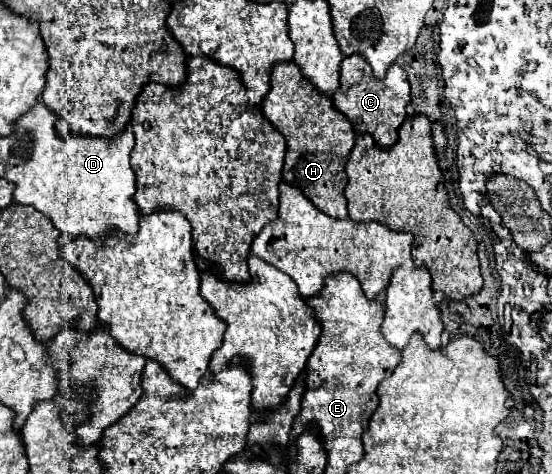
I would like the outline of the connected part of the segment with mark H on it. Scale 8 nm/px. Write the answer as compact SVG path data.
M294 61L274 65L270 85L270 95L262 101L262 113L288 143L282 181L298 187L322 213L334 219L346 219L344 187L348 179L344 167L356 141L350 121L332 107L330 95L322 95L314 89Z

